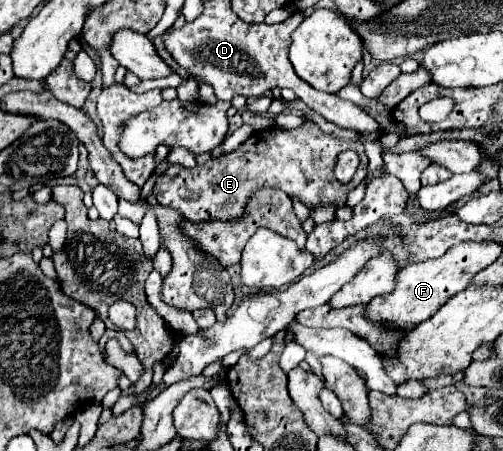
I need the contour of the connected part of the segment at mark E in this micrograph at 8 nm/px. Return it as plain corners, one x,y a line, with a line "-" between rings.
304,122
296,130
282,130
278,126
272,126
254,132
238,150
222,156
222,160
208,160
206,164
198,164
190,170
182,166
168,166
156,178
152,194
156,196
160,206
178,210
190,222
238,218
242,214
242,208
246,206
250,192
262,186
272,186
286,194
294,194
308,208
328,202
344,206
346,194
358,184
354,180
340,184
334,178
332,168
336,164
336,156
348,148
358,156
360,152
364,152
364,146
360,142
346,142
328,136
314,122

